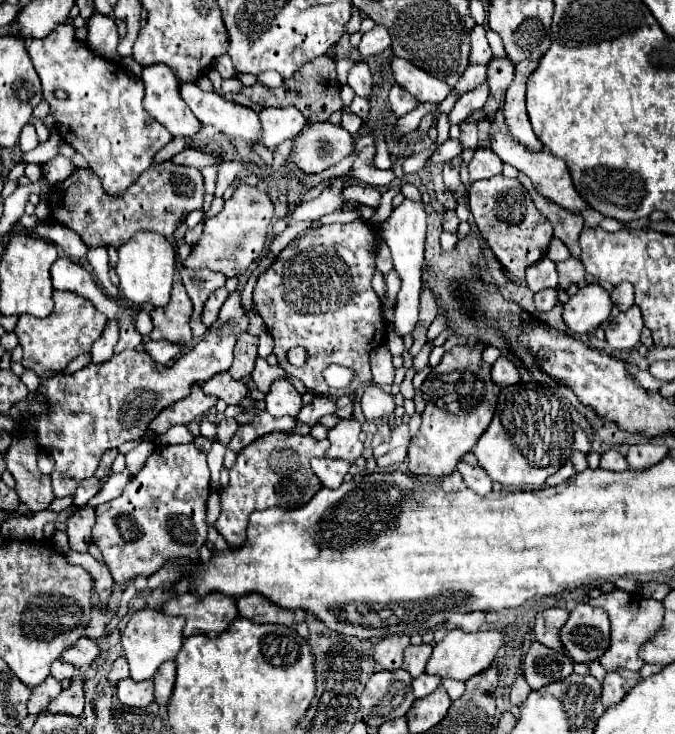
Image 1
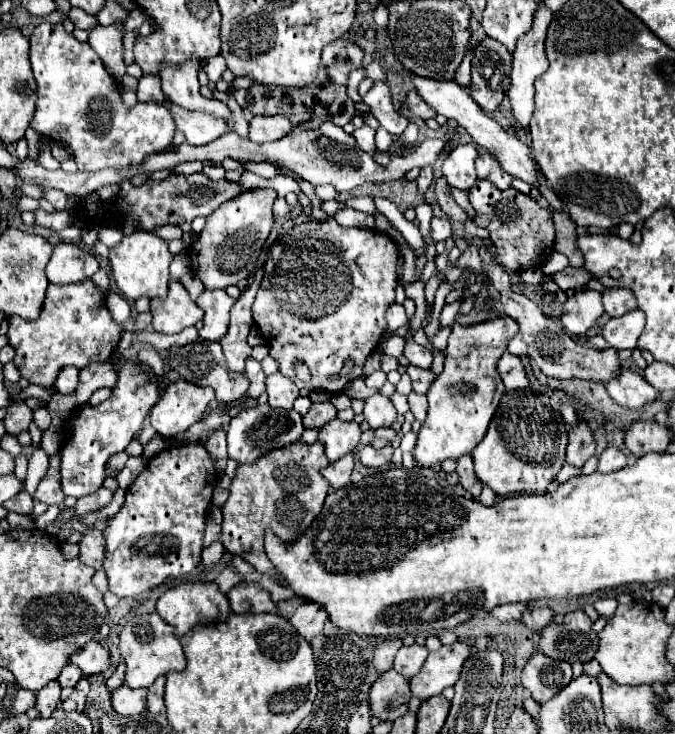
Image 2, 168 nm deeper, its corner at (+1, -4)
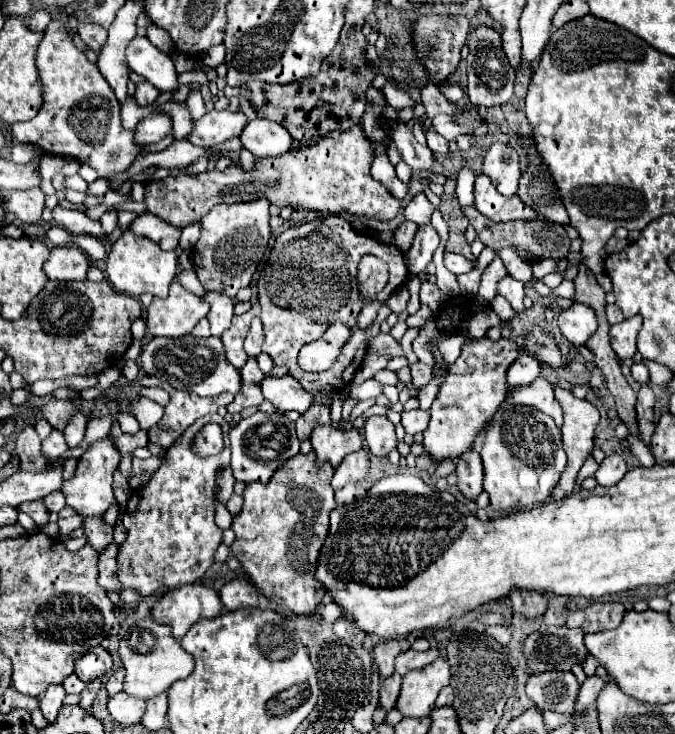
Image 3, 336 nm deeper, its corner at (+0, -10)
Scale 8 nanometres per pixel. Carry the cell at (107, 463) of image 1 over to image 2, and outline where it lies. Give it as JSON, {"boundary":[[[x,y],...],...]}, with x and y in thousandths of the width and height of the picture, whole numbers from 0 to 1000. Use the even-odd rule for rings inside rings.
{"boundary":[[[176,616],[176,619],[170,619],[170,621],[164,621],[161,624],[161,629],[159,629],[159,649],[167,649],[167,646],[173,646],[182,635],[185,635],[185,629],[188,629],[188,619],[185,616]]]}

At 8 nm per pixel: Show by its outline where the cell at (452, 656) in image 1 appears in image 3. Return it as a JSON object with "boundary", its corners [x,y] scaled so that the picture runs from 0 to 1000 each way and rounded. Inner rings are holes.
{"boundary":[[[649,896],[631,910],[610,913],[596,926],[596,940],[587,954],[587,967],[596,975],[625,978],[640,970],[649,943],[667,929],[667,907],[661,896]]]}

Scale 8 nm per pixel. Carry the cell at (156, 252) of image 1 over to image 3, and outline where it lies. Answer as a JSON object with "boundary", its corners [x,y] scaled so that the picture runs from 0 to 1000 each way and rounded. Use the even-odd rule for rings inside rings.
{"boundary":[[[196,313],[181,316],[181,322],[166,332],[163,346],[157,349],[157,373],[163,387],[184,401],[207,403],[213,398],[225,403],[249,403],[249,390],[264,373],[264,349],[258,341],[246,343],[234,335],[234,330],[204,322]]]}

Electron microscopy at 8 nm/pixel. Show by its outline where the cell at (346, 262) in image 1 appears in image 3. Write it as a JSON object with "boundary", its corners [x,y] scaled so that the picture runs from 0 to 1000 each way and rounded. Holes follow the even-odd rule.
{"boundary":[[[507,294],[456,300],[439,311],[418,316],[409,324],[400,351],[382,379],[382,411],[388,420],[385,433],[394,452],[388,480],[394,480],[409,499],[427,499],[430,512],[436,512],[462,537],[468,537],[477,526],[516,526],[530,501],[536,499],[542,482],[542,463],[548,458],[557,458],[563,452],[563,439],[569,439],[578,431],[578,420],[572,417],[575,406],[587,392],[593,392],[601,384],[601,379],[604,368],[596,343],[584,332],[560,330],[548,319],[524,313],[519,302]],[[539,346],[554,346],[578,362],[578,381],[572,392],[560,401],[560,411],[566,411],[560,422],[560,436],[542,450],[527,444],[527,431],[539,417],[539,409],[530,401],[527,362]],[[501,436],[519,444],[521,458],[507,474],[507,482],[501,485],[498,496],[474,510],[450,507],[439,493],[444,474],[456,466],[477,460],[483,447]]]}

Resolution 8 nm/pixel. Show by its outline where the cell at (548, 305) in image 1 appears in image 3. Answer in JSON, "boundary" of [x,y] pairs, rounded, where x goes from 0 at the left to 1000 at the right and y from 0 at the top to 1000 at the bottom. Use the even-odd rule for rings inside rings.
{"boundary":[[[702,463],[684,474],[681,488],[667,499],[661,518],[652,526],[652,534],[637,556],[640,572],[634,586],[628,589],[631,616],[646,627],[664,627],[681,621],[684,616],[699,610],[702,597],[720,583],[735,559],[741,556],[747,540],[753,537],[750,504],[759,490],[770,485],[770,474],[759,463]]]}

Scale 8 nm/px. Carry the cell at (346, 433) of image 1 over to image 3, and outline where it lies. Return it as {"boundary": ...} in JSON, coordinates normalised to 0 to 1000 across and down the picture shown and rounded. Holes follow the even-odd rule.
{"boundary":[[[489,578],[468,580],[459,594],[462,610],[468,616],[468,629],[489,629],[495,638],[510,627],[513,619],[536,610],[536,589],[530,583],[501,586]]]}

